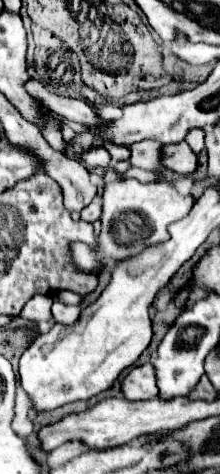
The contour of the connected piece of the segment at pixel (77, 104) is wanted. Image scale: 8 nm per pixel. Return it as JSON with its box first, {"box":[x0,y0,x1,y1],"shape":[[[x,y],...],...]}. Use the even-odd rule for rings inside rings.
{"box":[28,79,106,127],"shape":[[[36,79],[28,81],[28,91],[40,101],[44,101],[50,109],[54,109],[56,115],[60,115],[62,119],[66,121],[76,121],[76,123],[82,123],[82,125],[88,125],[88,127],[98,127],[98,125],[104,125],[106,121],[98,117],[98,113],[94,111],[94,107],[90,107],[86,101],[80,101],[80,99],[68,99],[68,97],[58,97],[54,93],[48,93],[44,89],[44,85]]]}

